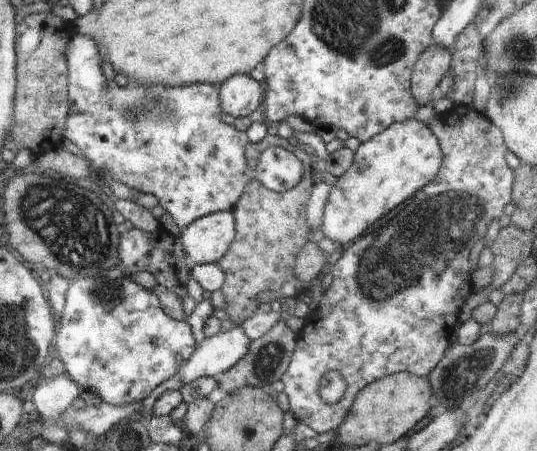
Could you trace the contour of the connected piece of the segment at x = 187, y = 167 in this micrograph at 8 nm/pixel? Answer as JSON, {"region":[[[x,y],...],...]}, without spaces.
{"region":[[[75,33],[72,39],[66,45],[66,63],[68,65],[68,117],[66,117],[66,127],[64,127],[64,136],[72,141],[84,157],[88,161],[91,171],[98,173],[100,177],[105,177],[105,180],[115,180],[119,183],[128,185],[130,189],[139,193],[152,194],[160,207],[162,207],[169,216],[172,216],[174,223],[179,228],[183,229],[192,221],[200,219],[210,213],[233,211],[236,203],[240,199],[244,188],[248,182],[255,177],[254,169],[248,167],[247,159],[245,158],[245,149],[248,145],[248,136],[241,131],[238,131],[234,126],[226,127],[226,123],[222,121],[222,109],[220,109],[220,92],[219,86],[212,84],[188,84],[176,87],[165,87],[160,83],[148,83],[148,85],[140,85],[140,83],[128,82],[128,85],[120,87],[114,81],[108,81],[102,72],[101,67],[102,57],[98,51],[98,45],[92,37],[88,35],[80,35]]]}

